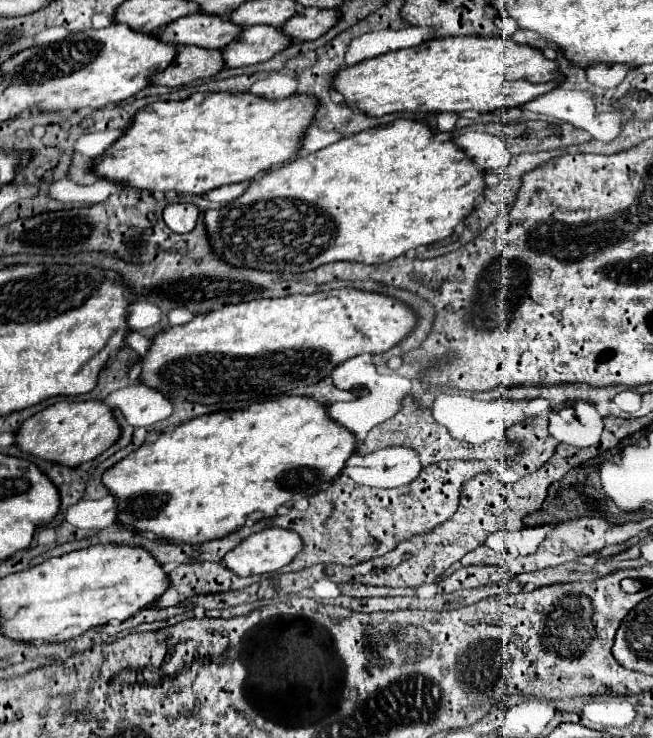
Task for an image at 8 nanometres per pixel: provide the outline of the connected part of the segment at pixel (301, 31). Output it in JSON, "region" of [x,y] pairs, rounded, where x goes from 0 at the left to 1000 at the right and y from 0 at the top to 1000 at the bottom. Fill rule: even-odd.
{"region":[[[469,9],[459,12],[456,20],[444,23],[444,28],[432,34],[432,42],[453,58],[466,58],[496,47],[515,28],[518,28],[518,18],[511,12]]]}

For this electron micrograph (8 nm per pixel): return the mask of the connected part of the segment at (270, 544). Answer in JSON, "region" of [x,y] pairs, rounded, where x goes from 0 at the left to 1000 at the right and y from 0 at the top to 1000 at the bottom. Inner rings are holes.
{"region":[[[410,714],[380,725],[343,752],[343,766],[361,779],[398,779],[441,766],[462,744],[462,730],[444,717]]]}

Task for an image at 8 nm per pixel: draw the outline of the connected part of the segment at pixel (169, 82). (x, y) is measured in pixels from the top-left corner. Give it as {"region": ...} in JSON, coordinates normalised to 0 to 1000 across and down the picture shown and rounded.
{"region":[[[276,64],[266,83],[254,96],[233,102],[233,115],[276,118],[303,107],[319,107],[343,91],[337,66],[306,66],[306,64]]]}

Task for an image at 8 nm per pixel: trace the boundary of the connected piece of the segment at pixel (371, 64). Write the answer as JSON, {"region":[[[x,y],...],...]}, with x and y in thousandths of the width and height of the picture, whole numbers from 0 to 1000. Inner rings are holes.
{"region":[[[671,50],[637,64],[597,69],[545,88],[533,88],[511,99],[508,118],[527,131],[527,142],[542,145],[567,159],[585,159],[606,150],[625,153],[711,153],[711,150],[760,150],[772,145],[799,145],[802,140],[845,123],[861,102],[855,102],[851,83],[842,83],[830,69],[812,61],[793,61],[775,50]]]}

